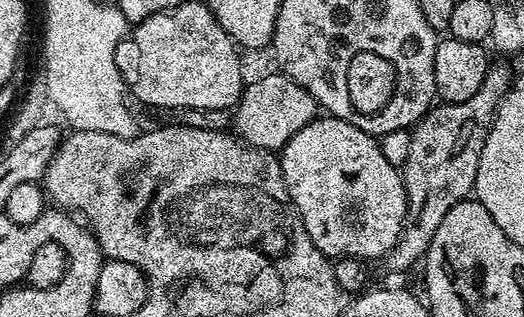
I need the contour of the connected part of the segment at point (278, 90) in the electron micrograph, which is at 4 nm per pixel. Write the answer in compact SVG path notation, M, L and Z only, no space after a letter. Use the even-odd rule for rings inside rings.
M280 70L272 71L244 85L241 99L237 101L232 113L231 128L249 147L276 153L284 148L290 138L299 134L303 126L318 119L319 105L310 92L299 86L299 82Z

